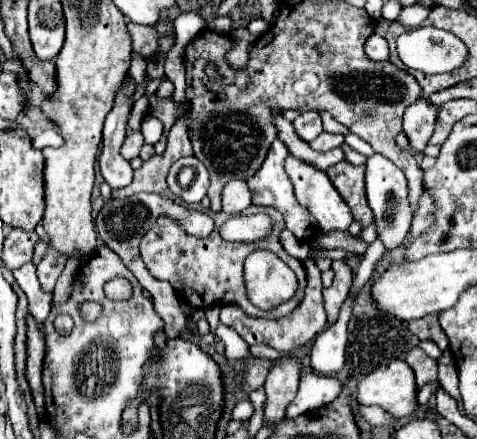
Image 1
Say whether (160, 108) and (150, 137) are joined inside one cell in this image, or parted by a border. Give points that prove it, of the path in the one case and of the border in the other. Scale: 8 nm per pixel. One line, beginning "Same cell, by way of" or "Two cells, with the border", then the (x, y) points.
Two cells, with the border (147, 114), (149, 114), (149, 116), (152, 116), (153, 118), (158, 119), (158, 121), (161, 121), (163, 125), (163, 133), (161, 139), (154, 146)

